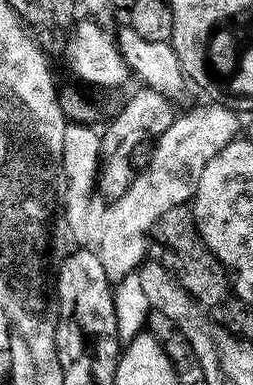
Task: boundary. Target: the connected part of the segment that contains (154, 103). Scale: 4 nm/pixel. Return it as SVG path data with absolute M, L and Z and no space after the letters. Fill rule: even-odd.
M139 87L119 110L106 130L101 131L100 168L97 172L97 193L112 202L118 202L131 186L134 176L132 156L138 146L159 138L169 126L176 121L177 109L172 109L173 101L167 96L158 94L152 88ZM148 116L156 116L156 128L152 135L148 132ZM104 195L104 196L103 196Z

